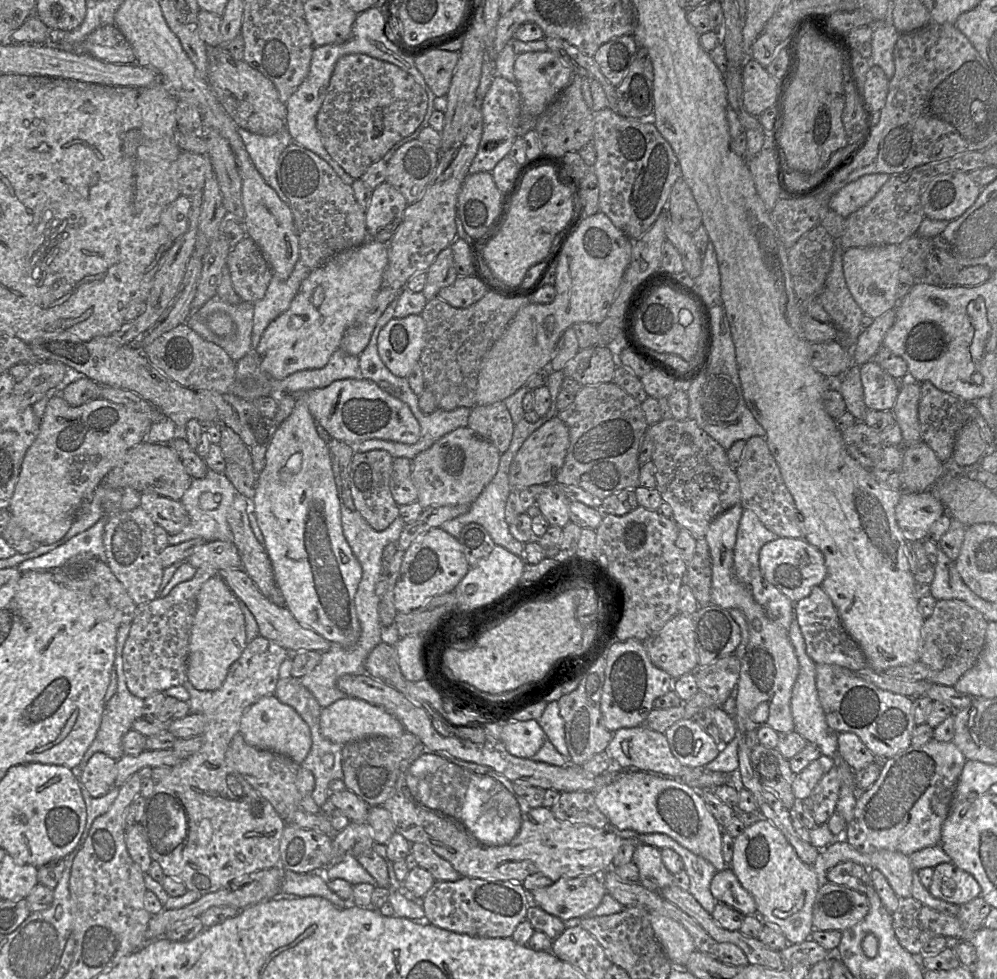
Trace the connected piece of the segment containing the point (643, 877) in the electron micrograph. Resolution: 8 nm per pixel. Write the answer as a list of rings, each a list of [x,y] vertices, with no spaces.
[[[637,844],[632,861],[639,870],[639,882],[652,892],[660,891],[674,883],[674,875],[663,864],[661,850],[647,844]]]

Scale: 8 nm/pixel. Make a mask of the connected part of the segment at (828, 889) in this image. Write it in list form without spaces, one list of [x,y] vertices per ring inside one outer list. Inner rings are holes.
[[[827,880],[816,895],[813,907],[814,930],[844,930],[862,921],[870,910],[867,895]]]

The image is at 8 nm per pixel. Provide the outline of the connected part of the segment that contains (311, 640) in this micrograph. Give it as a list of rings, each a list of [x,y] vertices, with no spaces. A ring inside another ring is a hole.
[[[243,568],[219,570],[218,576],[226,582],[238,600],[242,600],[251,611],[258,624],[260,636],[275,642],[290,653],[303,650],[325,652],[331,647],[332,643],[329,640],[300,624],[285,605],[277,605],[265,597]]]

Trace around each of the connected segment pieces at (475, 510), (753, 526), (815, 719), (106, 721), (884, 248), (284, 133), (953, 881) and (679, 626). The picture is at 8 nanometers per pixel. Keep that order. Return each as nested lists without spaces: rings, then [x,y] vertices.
[[[551,371],[546,386],[549,389],[551,397],[551,405],[547,413],[538,419],[535,423],[529,423],[527,420],[522,419],[519,423],[514,426],[514,433],[509,448],[501,454],[498,471],[494,478],[484,488],[478,498],[471,504],[470,509],[467,513],[460,515],[454,519],[444,522],[440,528],[445,532],[449,533],[453,537],[459,537],[462,529],[469,523],[477,523],[483,526],[490,534],[495,545],[502,546],[511,553],[522,557],[524,552],[524,546],[526,543],[522,543],[516,540],[509,530],[509,525],[505,521],[505,507],[509,494],[512,492],[509,485],[509,468],[516,453],[524,443],[524,441],[539,427],[545,424],[552,417],[557,415],[556,399],[561,389],[562,381],[565,375],[563,371]]]
[[[743,510],[733,557],[733,573],[738,581],[750,588],[752,570],[759,568],[761,548],[777,538],[753,511]]]
[[[795,613],[788,630],[788,635],[799,662],[799,673],[792,690],[790,702],[791,713],[795,726],[794,732],[804,737],[808,743],[815,744],[821,752],[821,758],[824,758],[824,761],[829,763],[835,757],[838,757],[839,733],[832,730],[826,722],[825,713],[818,698],[816,686],[816,663],[806,653],[805,640],[795,617]]]
[[[124,623],[121,626],[119,626],[118,633],[117,633],[116,655],[114,660],[114,667],[115,667],[115,671],[117,672],[118,704],[115,709],[106,710],[106,708],[104,708],[102,721],[93,743],[90,745],[90,747],[84,754],[84,757],[82,758],[80,764],[76,768],[71,769],[71,770],[74,770],[79,781],[80,781],[80,774],[82,770],[86,766],[89,759],[95,753],[104,753],[110,758],[114,759],[115,761],[120,760],[124,756],[124,752],[122,748],[122,738],[129,730],[131,730],[133,722],[144,714],[143,713],[144,699],[134,696],[129,691],[126,684],[126,678],[125,678],[125,673],[123,669],[123,650],[124,650],[124,646],[127,641],[127,638],[129,636],[130,628],[131,628],[131,624]]]
[[[897,244],[853,247],[844,250],[843,272],[847,287],[863,313],[873,319],[898,304],[898,277],[903,266],[900,246]]]
[[[238,127],[237,130],[257,171],[276,191],[279,198],[289,206],[289,198],[281,189],[277,178],[279,157],[293,142],[287,128],[270,136],[254,134],[242,127]]]
[[[953,862],[934,867],[929,892],[937,899],[961,906],[981,895],[981,886],[968,872]]]
[[[678,613],[643,645],[652,664],[673,679],[694,673],[699,666],[694,615]]]

